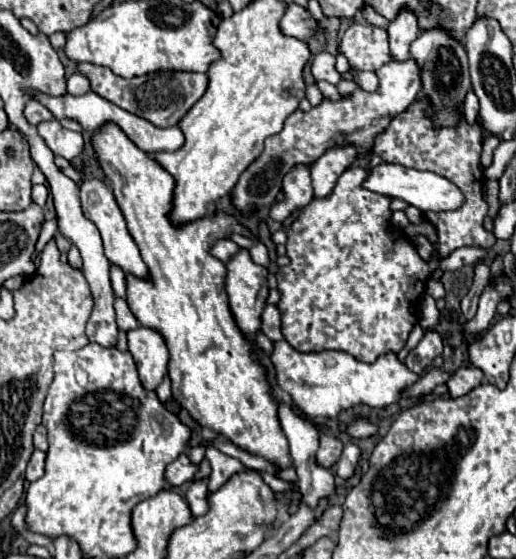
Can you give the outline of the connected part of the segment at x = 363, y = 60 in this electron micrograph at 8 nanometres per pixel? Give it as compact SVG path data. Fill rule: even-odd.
M359 22L351 24L347 28L347 32L343 34L341 44L339 44L339 54L343 54L349 60L349 72L345 72L343 78L345 80L353 80L353 82L357 82L355 72L363 72L363 70L377 72L377 66L383 66L385 62L393 60L393 56L389 54L387 30L383 30L379 26L373 26L373 24L359 24Z

